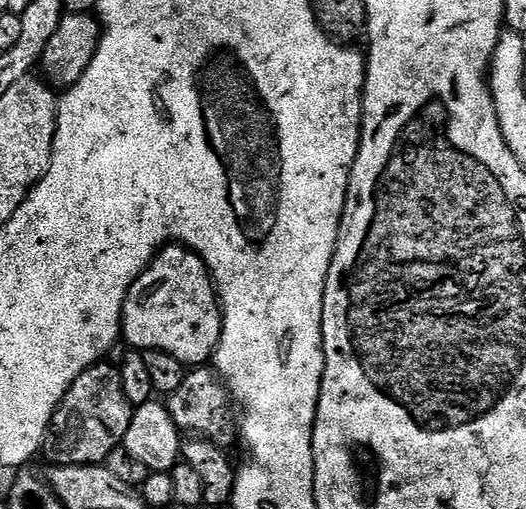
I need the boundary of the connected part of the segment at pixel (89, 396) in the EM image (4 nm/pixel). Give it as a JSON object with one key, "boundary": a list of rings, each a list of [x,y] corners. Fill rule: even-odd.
{"boundary":[[[103,360],[97,362],[95,366],[92,366],[85,370],[81,376],[79,376],[74,383],[68,388],[68,392],[64,396],[64,400],[58,406],[57,412],[54,413],[54,420],[52,423],[52,434],[53,437],[58,437],[58,458],[57,461],[64,466],[97,466],[105,463],[107,456],[110,455],[114,450],[119,449],[126,441],[126,433],[128,432],[128,424],[132,424],[132,416],[135,412],[135,407],[131,406],[130,401],[124,396],[124,384],[120,380],[120,372],[118,366],[112,364],[109,366],[109,361]]]}

